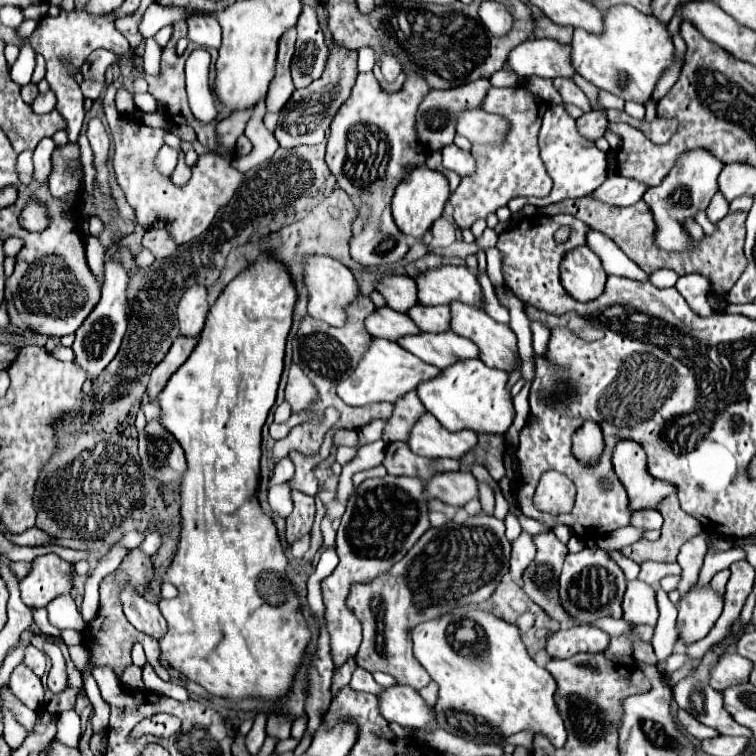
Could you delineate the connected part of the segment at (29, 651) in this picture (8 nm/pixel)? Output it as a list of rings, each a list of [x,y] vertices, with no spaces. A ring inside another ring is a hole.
[[[27,646],[25,648],[25,658],[23,662],[41,678],[45,674],[45,654],[41,650],[37,650],[35,646]]]

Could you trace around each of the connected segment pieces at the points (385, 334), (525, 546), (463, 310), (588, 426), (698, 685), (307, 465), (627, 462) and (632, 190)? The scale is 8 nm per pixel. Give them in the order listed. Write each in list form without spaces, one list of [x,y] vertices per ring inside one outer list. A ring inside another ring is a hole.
[[[389,306],[377,308],[371,316],[367,316],[365,328],[373,338],[385,338],[391,342],[397,342],[399,338],[409,334],[421,334],[421,330],[407,314],[399,314]]]
[[[521,532],[521,536],[513,542],[513,552],[511,552],[511,576],[515,582],[521,580],[525,568],[531,564],[535,558],[535,544],[531,534]]]
[[[453,302],[451,304],[451,330],[457,332],[463,338],[473,340],[479,350],[481,350],[481,360],[489,366],[489,368],[497,368],[503,372],[513,372],[519,366],[519,354],[517,354],[517,336],[513,334],[513,330],[507,324],[495,322],[487,312],[479,310],[479,308],[471,308],[467,304],[459,304]]]
[[[587,421],[575,432],[573,452],[581,464],[589,464],[589,466],[597,464],[599,456],[603,454],[603,432],[601,432],[599,424]]]
[[[723,638],[721,642],[717,642],[717,644],[713,644],[713,646],[707,650],[707,654],[703,656],[701,664],[695,668],[693,676],[687,676],[687,678],[683,678],[681,682],[677,682],[677,684],[673,686],[673,698],[675,698],[675,702],[679,704],[679,708],[691,712],[691,714],[693,714],[699,722],[703,722],[705,726],[711,726],[711,728],[719,730],[719,732],[725,734],[725,736],[747,736],[747,738],[751,738],[751,730],[749,730],[747,726],[737,724],[737,722],[733,720],[733,716],[723,708],[723,694],[707,684],[707,676],[709,676],[709,672],[711,672],[711,664],[715,664],[715,660],[725,654],[723,642],[725,642],[725,638]]]
[[[289,452],[289,458],[291,462],[295,464],[295,474],[293,478],[287,482],[293,490],[299,490],[303,494],[309,494],[309,496],[315,496],[317,494],[317,480],[313,476],[313,466],[317,466],[321,460],[325,460],[327,452],[321,452],[317,456],[303,456],[299,452]]]
[[[621,440],[613,452],[615,472],[629,494],[629,510],[653,508],[665,496],[675,494],[675,484],[667,480],[655,480],[645,470],[645,452],[633,440]]]
[[[607,176],[607,180],[591,194],[591,198],[609,206],[631,206],[645,194],[647,186],[623,176]]]

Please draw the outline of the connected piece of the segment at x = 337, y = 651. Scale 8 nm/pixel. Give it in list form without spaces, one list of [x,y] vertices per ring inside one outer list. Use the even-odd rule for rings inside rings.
[[[385,476],[361,482],[349,496],[347,510],[337,530],[339,564],[323,582],[325,624],[331,638],[331,656],[335,668],[353,658],[361,644],[361,622],[345,604],[351,584],[371,582],[399,562],[409,548],[429,530],[429,510],[423,496],[425,482],[407,476]]]

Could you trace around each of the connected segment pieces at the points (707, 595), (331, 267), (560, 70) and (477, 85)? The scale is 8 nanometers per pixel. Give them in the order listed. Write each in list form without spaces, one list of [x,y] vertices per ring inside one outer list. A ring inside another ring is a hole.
[[[693,586],[687,596],[679,602],[677,630],[683,644],[693,644],[703,640],[715,626],[723,612],[723,598],[711,592],[711,586]]]
[[[311,256],[305,260],[305,284],[309,288],[309,314],[331,326],[343,326],[347,322],[347,304],[353,304],[361,294],[353,272],[329,256]]]
[[[531,38],[523,42],[511,52],[507,66],[521,78],[573,78],[577,74],[571,64],[571,44],[559,44],[557,40]]]
[[[475,80],[471,84],[465,84],[463,88],[449,88],[449,90],[431,90],[425,100],[421,102],[417,110],[417,132],[419,140],[427,144],[431,150],[441,150],[449,144],[453,144],[455,138],[455,120],[459,112],[471,110],[471,108],[481,108],[487,92],[491,88],[489,80]]]

